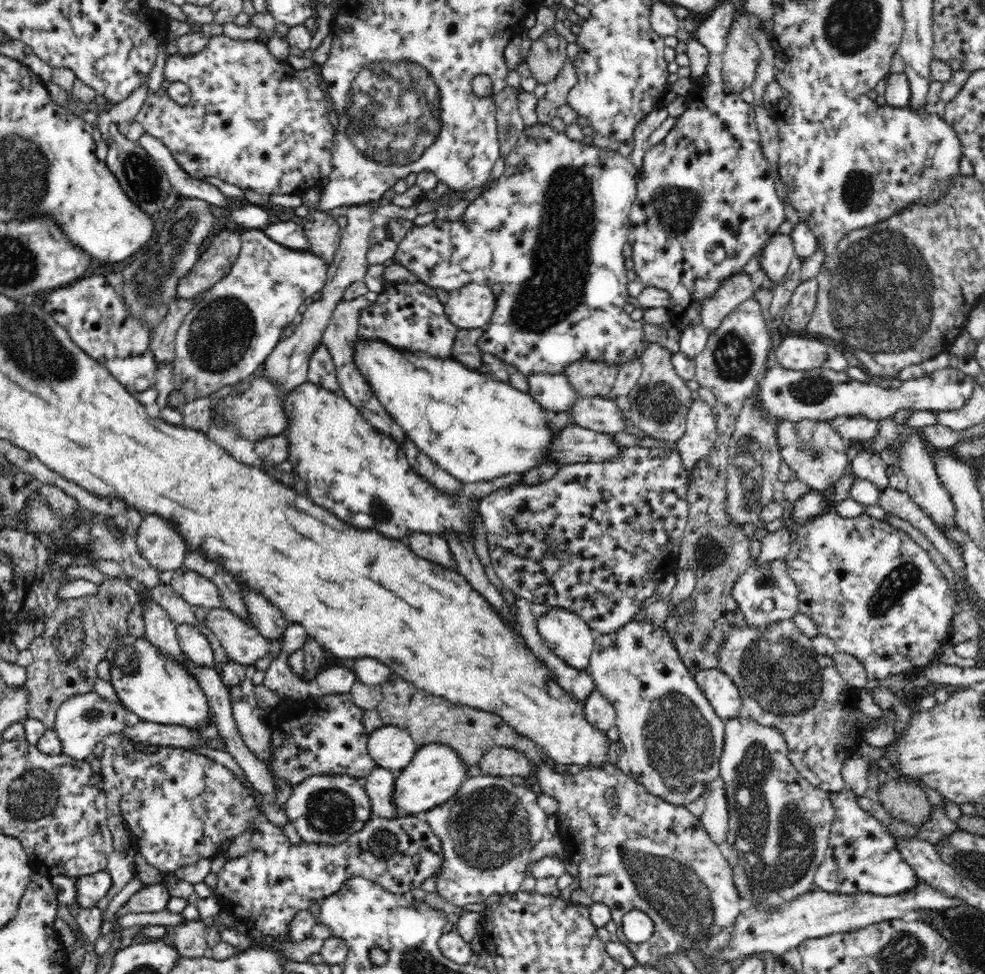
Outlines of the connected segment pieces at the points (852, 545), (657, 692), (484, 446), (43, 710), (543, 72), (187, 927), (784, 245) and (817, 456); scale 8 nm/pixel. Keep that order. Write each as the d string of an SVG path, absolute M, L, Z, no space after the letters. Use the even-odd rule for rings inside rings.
M829 510L797 528L796 539L784 563L800 591L799 613L809 616L819 633L834 640L838 651L862 661L869 680L888 678L900 672L911 676L926 663L938 660L934 650L946 644L950 619L957 604L944 573L906 532L866 512L842 518Z
M634 620L611 633L594 631L595 644L588 672L595 688L615 708L619 742L626 752L624 765L628 772L650 794L675 805L687 804L702 792L704 783L712 784L719 778L724 722L698 688L676 649L668 645L662 635L663 630L652 633L649 629L645 620Z
M356 340L354 344L354 359L356 359L356 365L362 375L366 377L366 381L370 383L370 387L375 396L380 400L383 408L388 411L388 414L394 418L394 421L405 431L405 435L416 444L420 450L424 451L424 454L428 456L441 470L444 470L447 474L450 474L454 479L459 480L463 484L470 484L472 482L488 482L495 478L508 476L509 474L524 475L526 472L531 472L535 469L540 469L545 465L563 465L563 462L559 462L557 458L553 458L552 445L559 438L562 431L557 431L551 422L554 418L553 413L544 409L536 400L529 396L528 393L520 392L516 388L512 388L510 383L503 381L496 381L492 379L490 373L478 372L473 369L465 367L461 362L452 359L440 360L438 358L430 358L423 353L414 353L398 350L388 346L381 340Z
M122 576L108 577L97 584L95 594L82 596L68 601L62 601L43 620L44 630L37 634L29 645L33 656L32 664L27 667L27 679L25 682L28 691L30 691L30 706L28 716L38 719L44 723L47 729L52 729L55 721L55 714L58 707L71 696L81 695L93 690L96 676L96 666L104 660L108 644L118 635L126 634L126 617L130 609L137 604L136 590L128 584L128 578Z
M552 27L544 31L537 40L532 41L532 47L527 56L527 63L532 76L538 83L548 83L562 70L569 60L566 37ZM556 38L556 48L548 46L548 40Z
M204 919L184 921L175 926L174 934L164 937L167 944L174 944L179 956L184 958L202 958L209 955L206 923Z
M775 233L761 248L758 259L759 269L770 280L772 288L777 287L788 274L788 266L796 256L793 242L789 235Z
M777 420L776 441L782 461L787 463L798 480L806 482L810 488L829 492L833 485L844 477L846 468L851 465L848 460L848 442L837 432L837 429L826 420Z

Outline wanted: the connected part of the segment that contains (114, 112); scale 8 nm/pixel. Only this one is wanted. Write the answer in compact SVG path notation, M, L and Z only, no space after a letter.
M144 82L136 92L132 92L126 100L114 104L108 113L100 113L98 115L97 128L101 134L101 139L109 148L111 143L109 135L109 123L127 124L136 120L138 112L142 108L142 104L147 98L147 82Z

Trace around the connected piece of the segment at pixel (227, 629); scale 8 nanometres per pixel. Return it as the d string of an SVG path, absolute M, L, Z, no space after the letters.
M210 609L205 616L204 625L208 625L218 637L228 660L246 668L258 664L270 653L270 640L231 610Z

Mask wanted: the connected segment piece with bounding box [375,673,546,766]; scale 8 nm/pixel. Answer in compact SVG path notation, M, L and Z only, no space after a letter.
M393 673L390 680L383 682L379 688L382 698L375 708L379 712L383 724L396 725L406 729L412 735L418 748L428 743L446 744L464 759L466 766L478 765L482 756L492 747L497 746L512 747L518 752L524 753L534 764L543 761L546 757L534 744L534 741L518 734L495 714L454 704L444 697L418 688L414 683Z

